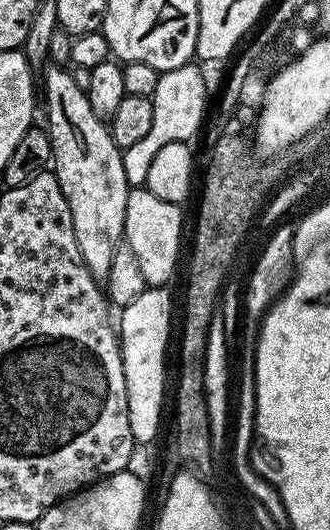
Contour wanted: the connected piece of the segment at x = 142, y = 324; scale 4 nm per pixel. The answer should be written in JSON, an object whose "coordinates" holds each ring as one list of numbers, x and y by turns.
{"coordinates":[[146,288,133,301,124,305,119,322,117,337,119,351,123,353,123,371,129,400,129,424,136,443,150,444,159,434,159,421,163,418,163,377,167,374,167,345,171,342,171,294,167,290]]}

